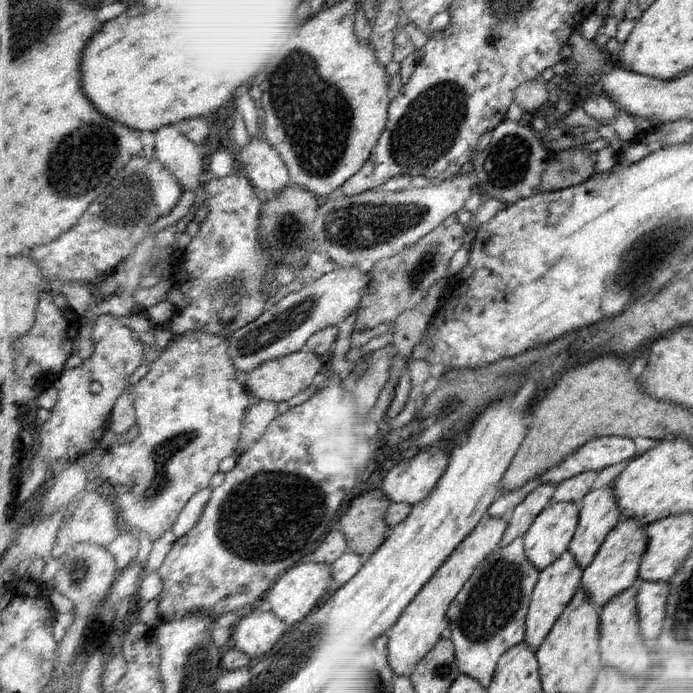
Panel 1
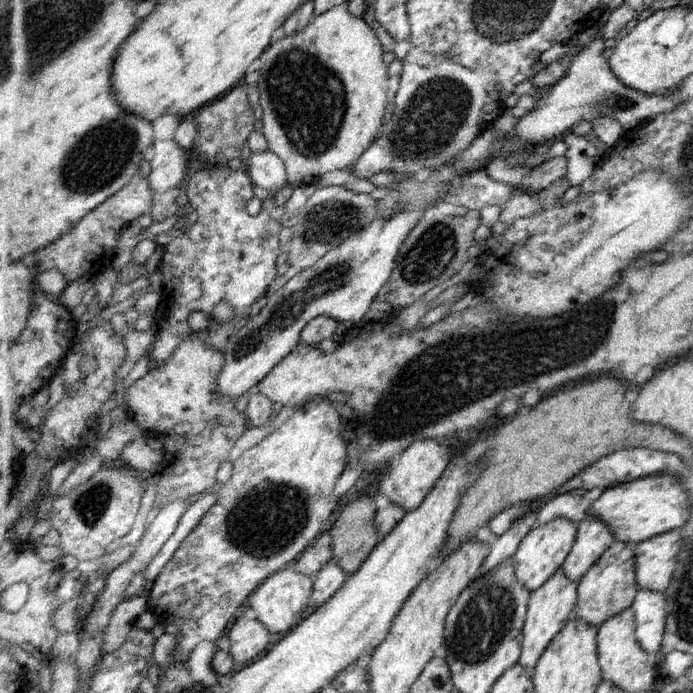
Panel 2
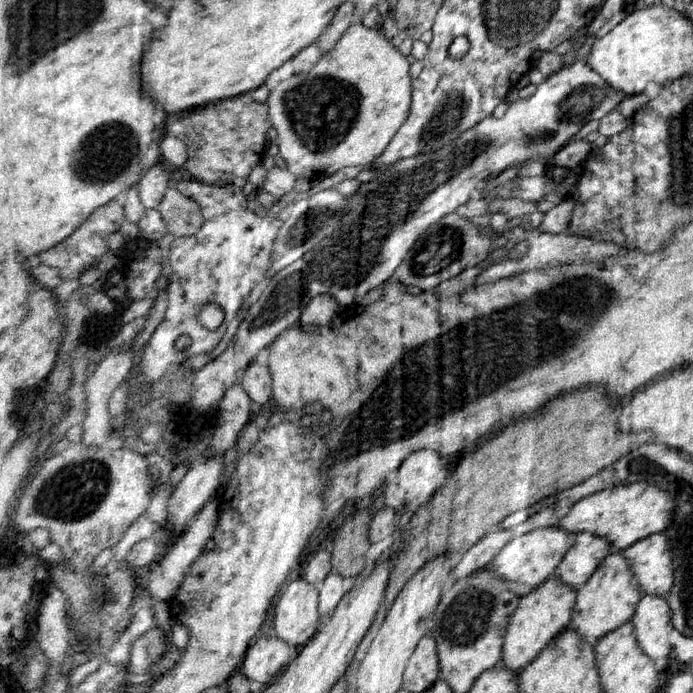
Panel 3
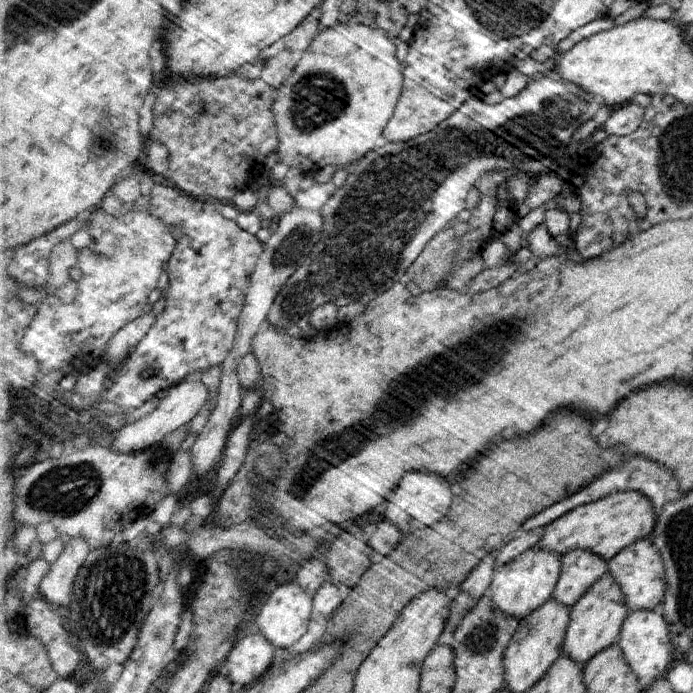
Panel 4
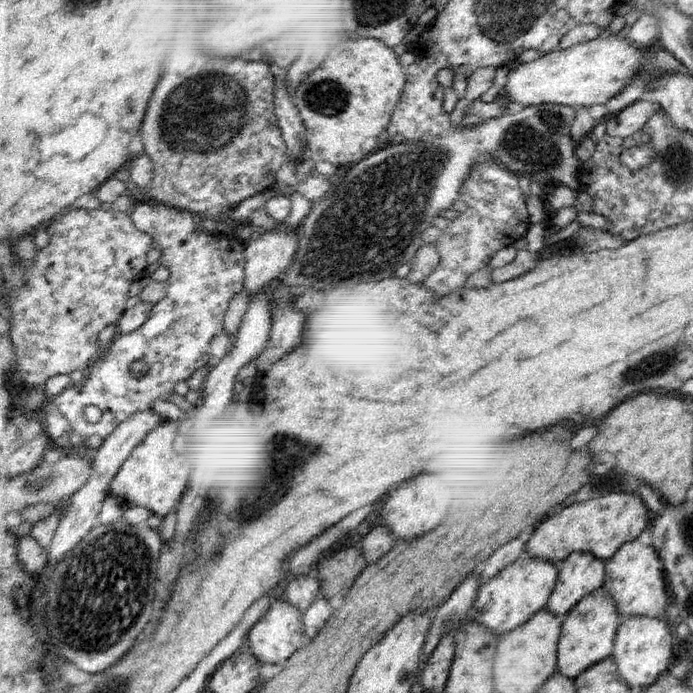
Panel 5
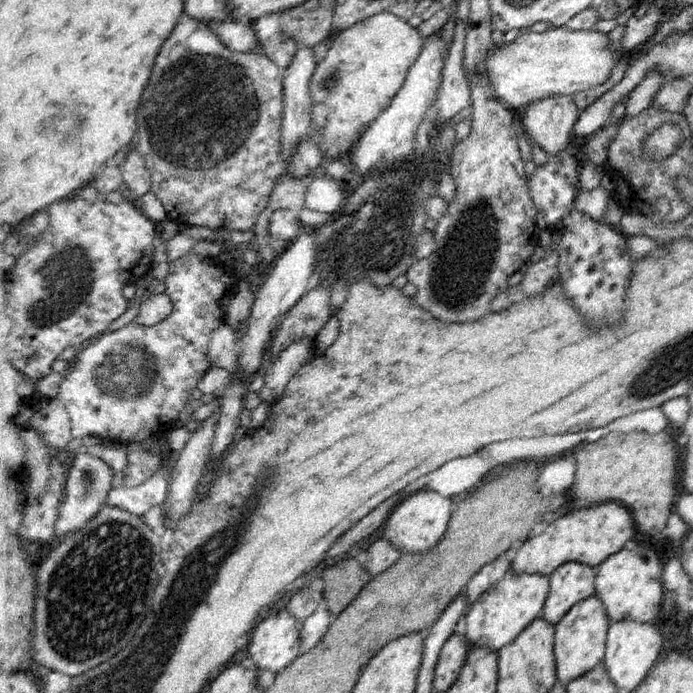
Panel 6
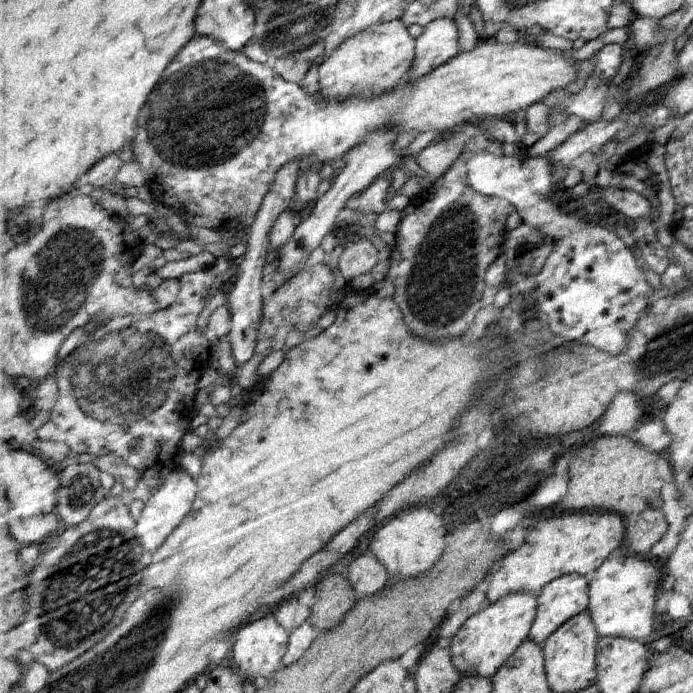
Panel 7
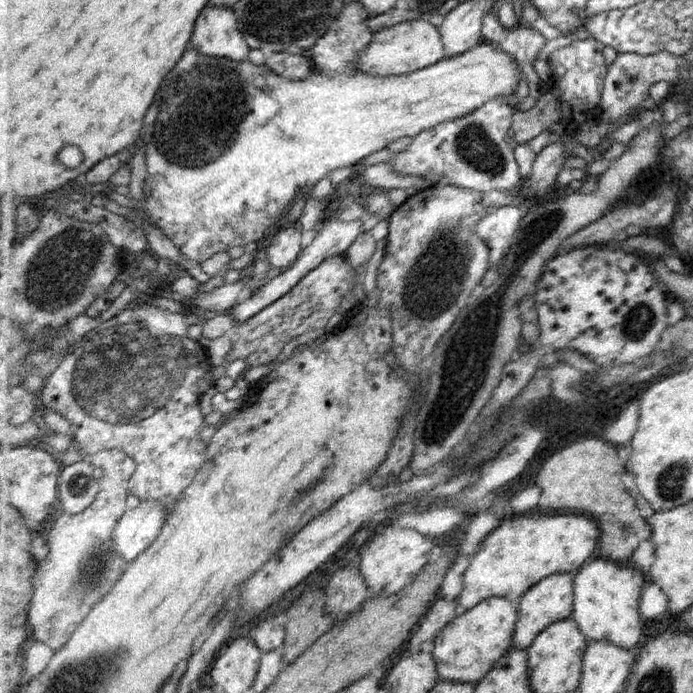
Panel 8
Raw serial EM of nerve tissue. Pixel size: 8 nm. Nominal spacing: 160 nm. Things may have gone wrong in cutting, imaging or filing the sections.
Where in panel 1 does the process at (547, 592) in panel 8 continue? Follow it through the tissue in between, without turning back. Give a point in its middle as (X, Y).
(599, 515)

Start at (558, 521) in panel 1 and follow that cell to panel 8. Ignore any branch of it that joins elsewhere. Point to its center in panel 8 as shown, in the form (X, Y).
(476, 640)

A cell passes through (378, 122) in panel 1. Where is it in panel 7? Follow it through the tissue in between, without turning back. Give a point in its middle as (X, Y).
(372, 62)

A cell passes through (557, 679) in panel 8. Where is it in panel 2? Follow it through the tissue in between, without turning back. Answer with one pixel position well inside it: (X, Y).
(609, 589)

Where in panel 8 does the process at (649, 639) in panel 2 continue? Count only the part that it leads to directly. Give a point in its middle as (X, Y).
(607, 666)

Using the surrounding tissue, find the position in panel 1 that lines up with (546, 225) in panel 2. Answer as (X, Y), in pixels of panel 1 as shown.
(542, 227)

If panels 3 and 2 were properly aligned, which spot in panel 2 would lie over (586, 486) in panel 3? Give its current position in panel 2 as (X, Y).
(584, 493)

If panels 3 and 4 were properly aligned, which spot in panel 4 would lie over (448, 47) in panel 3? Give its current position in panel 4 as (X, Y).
(433, 38)

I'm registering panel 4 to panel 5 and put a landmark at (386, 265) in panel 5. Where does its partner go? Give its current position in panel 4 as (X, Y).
(387, 270)

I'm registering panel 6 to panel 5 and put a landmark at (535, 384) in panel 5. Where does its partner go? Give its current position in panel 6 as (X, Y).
(532, 397)

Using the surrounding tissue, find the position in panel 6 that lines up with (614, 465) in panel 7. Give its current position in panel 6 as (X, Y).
(609, 469)

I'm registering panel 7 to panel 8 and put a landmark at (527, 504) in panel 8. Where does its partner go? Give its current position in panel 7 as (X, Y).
(538, 511)

